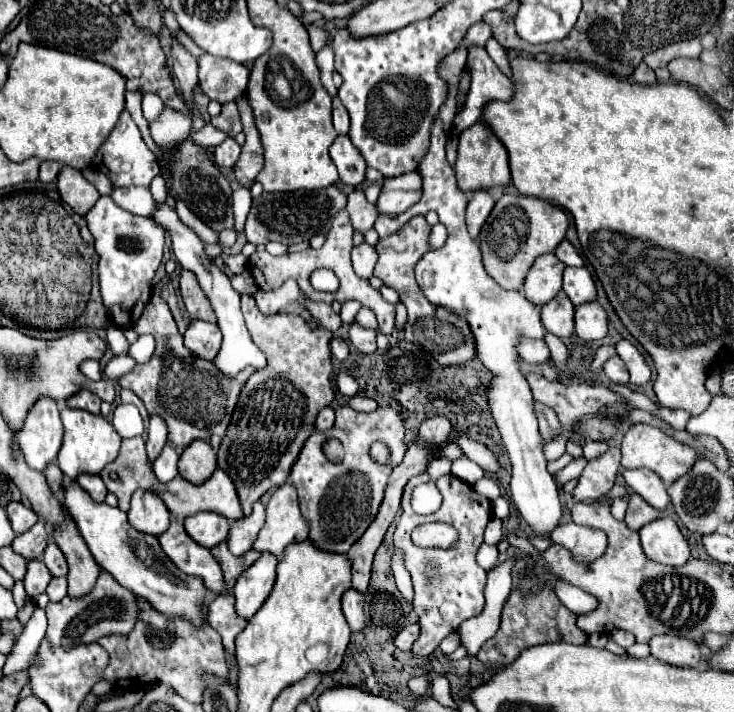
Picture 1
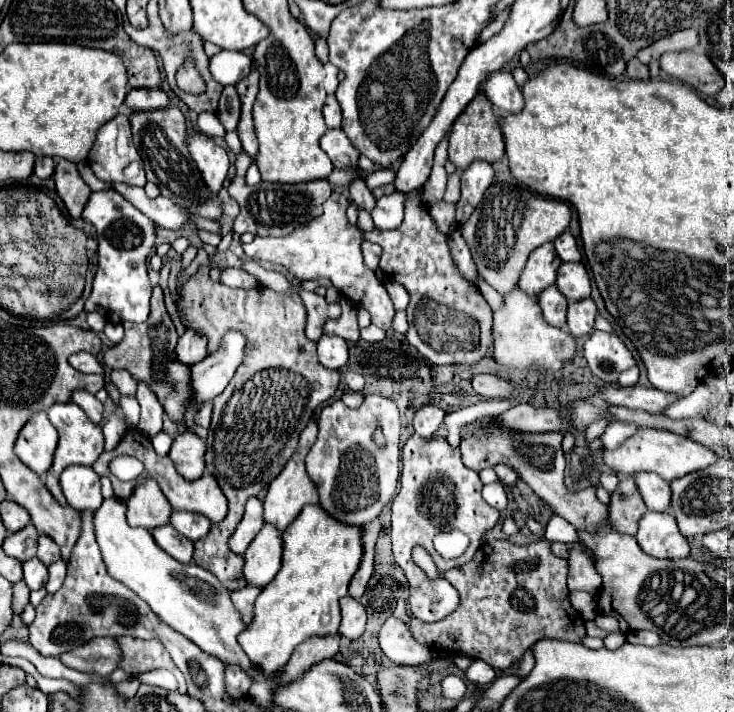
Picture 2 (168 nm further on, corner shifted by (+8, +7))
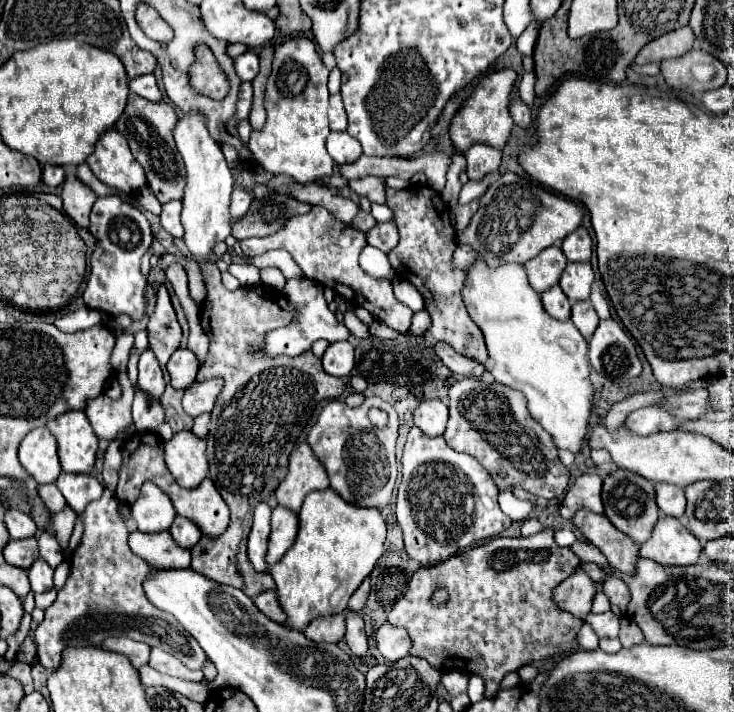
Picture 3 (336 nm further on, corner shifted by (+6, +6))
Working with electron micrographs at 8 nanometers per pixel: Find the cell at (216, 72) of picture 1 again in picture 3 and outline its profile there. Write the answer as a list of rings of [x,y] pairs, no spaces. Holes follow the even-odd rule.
[[[247,50],[235,58],[235,70],[243,82],[253,80],[259,74],[259,56],[253,50]]]

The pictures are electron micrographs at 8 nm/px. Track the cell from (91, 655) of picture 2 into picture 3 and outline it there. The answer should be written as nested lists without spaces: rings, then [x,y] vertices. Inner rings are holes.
[[[111,636],[111,638],[105,638],[101,642],[101,646],[105,650],[125,654],[135,668],[141,668],[143,664],[149,662],[151,648],[147,644],[143,644],[143,642],[137,642],[137,640],[131,640],[131,638],[115,638],[115,636]]]

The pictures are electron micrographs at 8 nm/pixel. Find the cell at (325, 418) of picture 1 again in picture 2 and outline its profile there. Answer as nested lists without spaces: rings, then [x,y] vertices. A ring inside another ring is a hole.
[[[311,417],[309,423],[307,423],[307,427],[301,431],[297,451],[287,461],[287,465],[283,467],[283,471],[267,487],[267,495],[263,499],[263,509],[265,509],[263,511],[263,521],[267,525],[273,525],[279,531],[285,531],[297,519],[297,515],[301,513],[301,509],[305,505],[315,505],[317,503],[317,491],[315,491],[315,485],[311,483],[307,471],[305,471],[305,461],[303,461],[305,455],[307,455],[307,451],[311,449],[313,441],[315,441],[315,437],[317,437],[317,419]]]

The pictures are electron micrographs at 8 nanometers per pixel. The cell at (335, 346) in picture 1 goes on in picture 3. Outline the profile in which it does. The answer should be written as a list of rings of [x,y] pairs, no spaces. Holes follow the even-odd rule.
[[[347,340],[331,344],[323,354],[323,370],[331,376],[347,378],[353,366],[355,366],[355,352]]]

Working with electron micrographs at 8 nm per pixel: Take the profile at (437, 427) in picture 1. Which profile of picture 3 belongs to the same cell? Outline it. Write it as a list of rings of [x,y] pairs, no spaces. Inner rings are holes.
[[[423,400],[415,410],[415,426],[429,436],[441,436],[447,426],[447,404],[443,400]]]

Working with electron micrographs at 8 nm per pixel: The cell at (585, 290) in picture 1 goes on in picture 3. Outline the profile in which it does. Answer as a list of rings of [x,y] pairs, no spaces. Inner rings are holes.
[[[569,262],[567,268],[563,270],[559,286],[571,302],[589,300],[593,278],[595,278],[595,274],[593,274],[593,268],[589,262]]]

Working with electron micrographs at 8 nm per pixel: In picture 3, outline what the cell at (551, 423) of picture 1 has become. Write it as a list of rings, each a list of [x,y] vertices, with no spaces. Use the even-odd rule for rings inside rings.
[[[437,342],[435,344],[435,354],[441,358],[441,362],[447,368],[451,368],[459,376],[465,376],[465,378],[475,376],[475,378],[479,378],[485,372],[485,366],[483,364],[479,364],[479,362],[475,362],[471,358],[465,358],[461,354],[457,354],[447,342]]]

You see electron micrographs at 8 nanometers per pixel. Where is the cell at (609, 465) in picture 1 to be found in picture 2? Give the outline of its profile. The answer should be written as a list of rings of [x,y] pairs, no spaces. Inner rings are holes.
[[[611,423],[599,439],[601,439],[601,443],[603,443],[603,449],[615,449],[615,447],[619,447],[627,437],[631,437],[635,431],[637,431],[637,425]]]

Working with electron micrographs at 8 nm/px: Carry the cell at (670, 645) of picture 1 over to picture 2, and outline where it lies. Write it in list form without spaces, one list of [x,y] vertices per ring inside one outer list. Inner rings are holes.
[[[637,631],[637,633],[627,633],[627,641],[629,643],[639,643],[639,645],[647,645],[647,647],[655,647],[657,643],[661,643],[661,637],[657,637],[657,633]]]

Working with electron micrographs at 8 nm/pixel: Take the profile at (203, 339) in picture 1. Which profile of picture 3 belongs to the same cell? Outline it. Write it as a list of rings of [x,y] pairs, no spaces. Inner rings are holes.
[[[175,350],[173,358],[167,362],[167,372],[171,376],[171,386],[175,390],[185,390],[187,386],[191,386],[195,382],[199,370],[199,362],[195,358],[195,354],[191,354],[191,350]]]

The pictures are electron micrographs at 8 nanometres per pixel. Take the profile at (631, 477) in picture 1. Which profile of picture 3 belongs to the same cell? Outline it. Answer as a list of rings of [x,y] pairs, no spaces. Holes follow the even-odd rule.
[[[655,484],[657,506],[663,514],[681,518],[685,514],[685,490],[671,484]]]

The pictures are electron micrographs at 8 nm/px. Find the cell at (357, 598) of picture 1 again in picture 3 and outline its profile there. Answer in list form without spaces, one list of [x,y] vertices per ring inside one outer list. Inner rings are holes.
[[[347,610],[347,634],[345,640],[355,656],[365,656],[367,652],[367,636],[363,630],[363,618]]]

